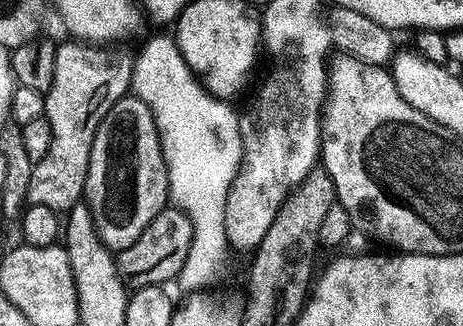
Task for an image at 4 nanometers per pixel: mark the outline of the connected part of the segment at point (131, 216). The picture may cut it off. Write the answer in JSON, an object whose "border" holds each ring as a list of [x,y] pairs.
{"border":[[[126,94],[111,106],[111,110],[103,118],[99,130],[95,134],[95,142],[91,146],[91,162],[89,173],[83,182],[84,199],[92,208],[93,217],[99,226],[101,241],[111,250],[120,250],[131,246],[139,234],[170,203],[169,166],[167,153],[161,148],[161,136],[155,126],[155,118],[151,114],[149,104],[143,102],[135,94]]]}

